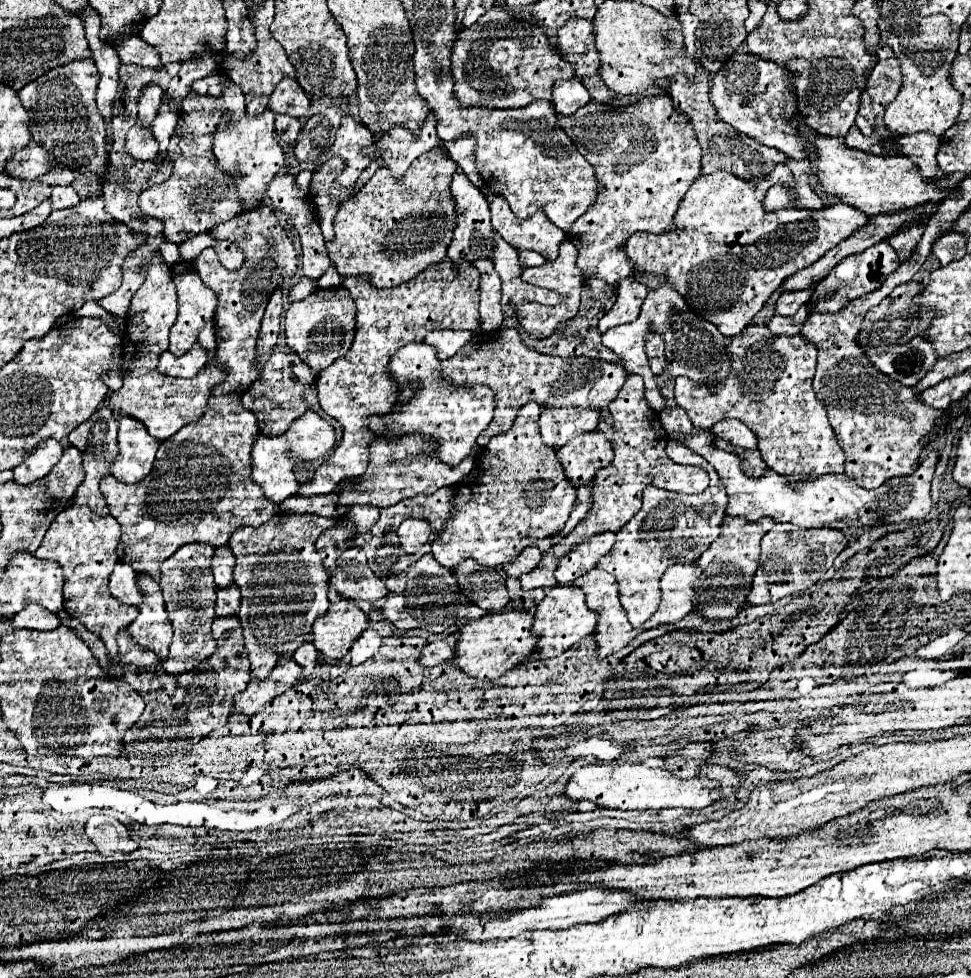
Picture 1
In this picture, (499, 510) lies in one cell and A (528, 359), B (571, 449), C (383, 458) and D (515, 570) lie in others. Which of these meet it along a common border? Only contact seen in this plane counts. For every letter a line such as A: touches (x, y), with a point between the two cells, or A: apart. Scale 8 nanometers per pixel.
A: touches (518, 412)
B: touches (563, 470)
C: touches (471, 469)
D: touches (518, 554)

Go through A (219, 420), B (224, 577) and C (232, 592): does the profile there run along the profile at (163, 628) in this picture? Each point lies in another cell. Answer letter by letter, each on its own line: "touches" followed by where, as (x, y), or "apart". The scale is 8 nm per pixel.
A: touches (149, 576)
B: apart
C: apart

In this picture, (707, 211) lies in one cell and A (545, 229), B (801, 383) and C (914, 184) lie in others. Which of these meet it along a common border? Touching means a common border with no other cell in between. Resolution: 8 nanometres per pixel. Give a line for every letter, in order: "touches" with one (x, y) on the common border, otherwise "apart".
A: apart
B: touches (741, 331)
C: touches (856, 208)

